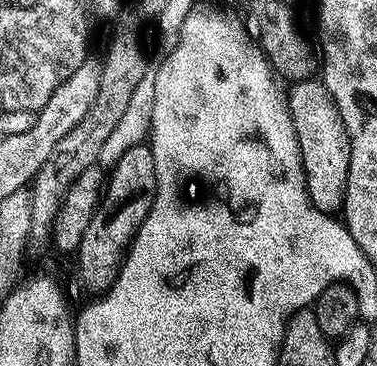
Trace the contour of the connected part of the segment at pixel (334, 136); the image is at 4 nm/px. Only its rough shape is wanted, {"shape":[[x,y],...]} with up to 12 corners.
{"shape":[[319,79],[286,90],[309,199],[338,214],[349,135]]}

